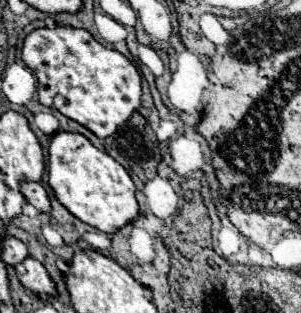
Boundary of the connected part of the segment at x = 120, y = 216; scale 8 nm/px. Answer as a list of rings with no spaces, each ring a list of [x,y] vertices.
[[[59,130],[51,138],[51,144],[49,144],[49,184],[51,184],[57,200],[73,216],[77,216],[79,220],[83,220],[85,224],[89,224],[89,226],[93,226],[101,232],[113,234],[113,232],[117,232],[119,228],[123,228],[125,224],[133,222],[139,216],[139,204],[137,204],[137,198],[135,198],[135,184],[133,184],[129,172],[119,162],[115,162],[107,152],[95,148],[83,134],[73,134],[73,132],[61,132]]]

